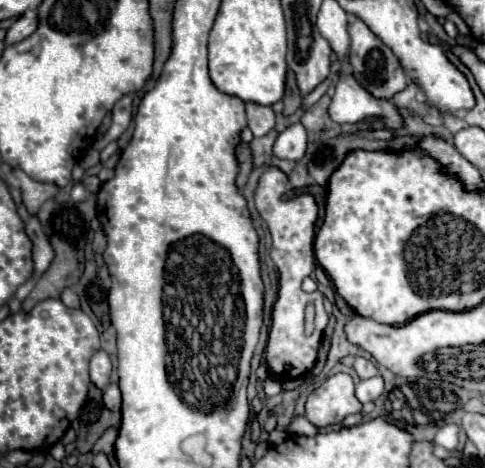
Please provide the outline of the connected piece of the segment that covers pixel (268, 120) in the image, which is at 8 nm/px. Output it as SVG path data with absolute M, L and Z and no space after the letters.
M248 103L246 105L246 115L248 115L248 127L254 131L256 137L266 135L268 131L274 129L274 111L272 107L258 107Z

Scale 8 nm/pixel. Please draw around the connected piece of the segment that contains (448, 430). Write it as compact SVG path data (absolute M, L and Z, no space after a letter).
M448 423L448 425L440 427L440 431L438 431L436 437L434 437L434 443L436 443L436 445L442 445L442 447L446 447L446 449L456 449L456 447L458 447L458 431L460 431L458 425Z

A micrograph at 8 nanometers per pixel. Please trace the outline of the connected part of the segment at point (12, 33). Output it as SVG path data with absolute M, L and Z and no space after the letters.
M28 13L28 15L22 15L20 19L14 21L14 25L6 31L6 37L4 37L4 43L6 45L12 45L12 43L20 43L22 39L26 39L28 35L32 35L38 27L38 17L34 13Z

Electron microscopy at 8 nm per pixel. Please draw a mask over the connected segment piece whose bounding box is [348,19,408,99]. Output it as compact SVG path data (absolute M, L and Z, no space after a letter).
M356 19L348 27L348 33L352 39L348 57L350 57L350 63L354 67L354 77L362 83L362 87L366 91L370 91L378 99L392 99L394 93L402 91L408 85L408 77L404 75L404 69L400 67L400 59L396 59L392 49L388 45L384 45L382 39L378 39L362 19Z

